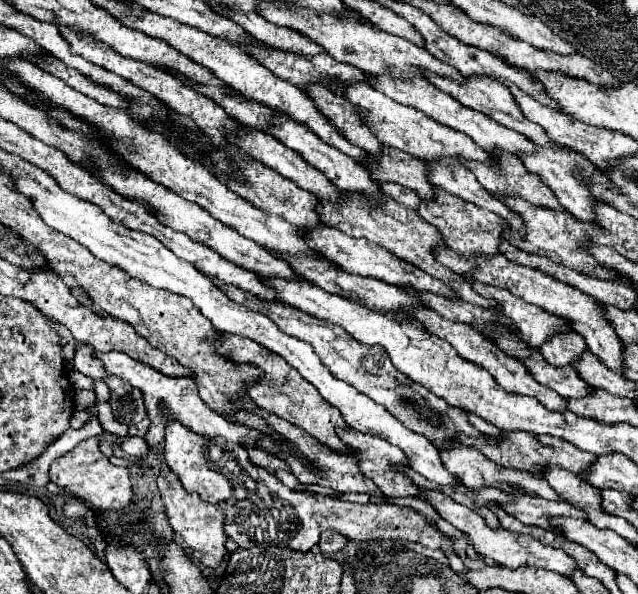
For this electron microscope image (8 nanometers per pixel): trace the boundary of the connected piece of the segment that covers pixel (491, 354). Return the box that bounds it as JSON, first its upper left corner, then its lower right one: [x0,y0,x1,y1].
[413,309,567,411]

